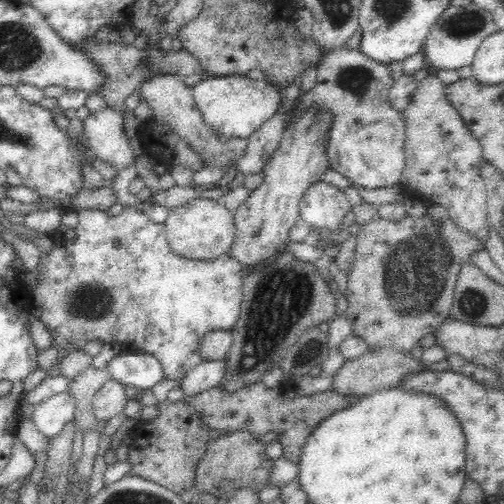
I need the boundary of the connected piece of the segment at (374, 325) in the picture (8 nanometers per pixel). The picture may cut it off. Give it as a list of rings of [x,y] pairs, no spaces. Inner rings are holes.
[[[377,214],[372,220],[361,225],[355,238],[357,240],[357,245],[353,262],[351,263],[350,270],[346,276],[347,287],[345,288],[345,297],[348,300],[348,311],[345,318],[352,323],[352,334],[362,338],[370,349],[375,349],[376,347],[394,347],[395,349],[406,352],[410,352],[410,350],[427,334],[436,332],[445,320],[449,318],[454,299],[454,290],[462,264],[471,264],[470,256],[472,256],[474,252],[478,252],[485,248],[482,239],[478,239],[474,233],[464,231],[462,227],[458,227],[456,223],[452,223],[450,218],[446,219],[443,223],[440,223],[428,218],[427,215],[423,215],[419,218],[412,218],[412,216],[406,214],[401,220],[394,221],[384,219]]]

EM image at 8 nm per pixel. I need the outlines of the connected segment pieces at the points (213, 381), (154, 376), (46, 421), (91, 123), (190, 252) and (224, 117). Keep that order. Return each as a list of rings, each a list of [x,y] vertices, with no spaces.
[[[224,359],[204,361],[202,364],[198,364],[194,370],[186,374],[182,384],[179,385],[185,393],[183,400],[187,396],[194,396],[203,390],[219,385],[224,374],[226,374],[226,370],[227,362]]]
[[[125,350],[106,366],[112,380],[119,384],[135,386],[137,390],[151,389],[164,380],[162,364],[154,355]]]
[[[66,390],[50,396],[48,400],[34,405],[32,422],[44,437],[56,437],[68,422],[74,419],[75,400]]]
[[[107,107],[104,110],[90,113],[83,120],[83,131],[88,147],[94,151],[94,155],[100,160],[108,162],[116,170],[134,165],[136,156],[131,152],[129,138],[126,137],[126,132],[124,131],[124,116],[118,110]]]
[[[195,198],[186,204],[169,208],[163,224],[172,252],[192,260],[214,260],[227,254],[235,238],[233,212],[226,209],[222,200]]]
[[[247,75],[204,76],[191,89],[204,123],[226,139],[234,137],[247,139],[281,110],[282,94],[276,89],[276,85],[261,79],[252,79]]]

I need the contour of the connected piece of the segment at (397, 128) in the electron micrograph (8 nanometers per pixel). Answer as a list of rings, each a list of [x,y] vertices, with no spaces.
[[[340,45],[331,48],[317,64],[317,80],[315,86],[307,92],[302,92],[300,98],[297,101],[296,108],[298,111],[307,111],[310,105],[318,105],[320,109],[324,111],[332,111],[334,113],[334,122],[332,122],[332,128],[330,128],[330,136],[328,136],[328,142],[326,142],[326,158],[328,159],[329,168],[340,173],[340,175],[346,177],[350,181],[350,186],[362,186],[364,188],[374,189],[385,186],[392,186],[398,184],[403,178],[403,172],[405,169],[405,120],[401,109],[396,109],[390,105],[388,95],[390,88],[393,87],[394,80],[390,74],[390,68],[388,64],[378,63],[374,59],[370,59],[366,53],[360,51],[360,49],[348,49],[344,45]]]

